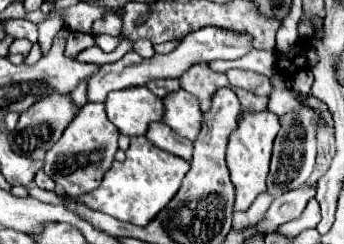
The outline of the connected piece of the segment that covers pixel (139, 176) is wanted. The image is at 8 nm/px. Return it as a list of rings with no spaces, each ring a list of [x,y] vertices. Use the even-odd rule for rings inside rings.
[[[139,136],[139,138],[131,138],[131,146],[127,150],[127,158],[125,162],[113,162],[113,166],[105,172],[103,176],[103,182],[97,190],[91,190],[89,194],[83,194],[83,196],[77,196],[77,198],[71,198],[67,196],[69,200],[75,200],[91,210],[99,210],[99,212],[105,212],[117,220],[125,220],[125,222],[131,222],[135,226],[147,226],[167,204],[169,200],[177,194],[185,174],[189,172],[189,164],[161,148],[157,148],[153,142],[149,142],[145,136]]]

